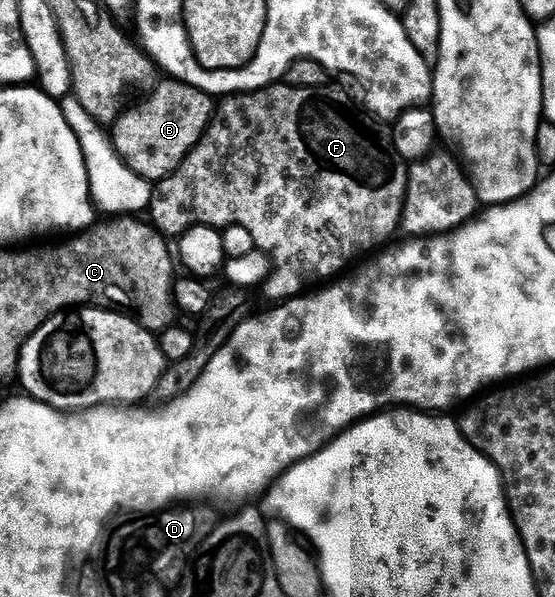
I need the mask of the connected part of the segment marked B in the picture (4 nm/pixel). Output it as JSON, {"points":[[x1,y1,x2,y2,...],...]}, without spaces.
{"points":[[160,81,150,94,138,104,124,110,122,116,113,123,113,141,119,157,134,174,140,174,152,184,159,183,162,178,168,178,186,160,187,153,202,140,217,109,216,99,206,90,191,86,187,82,166,81]]}

